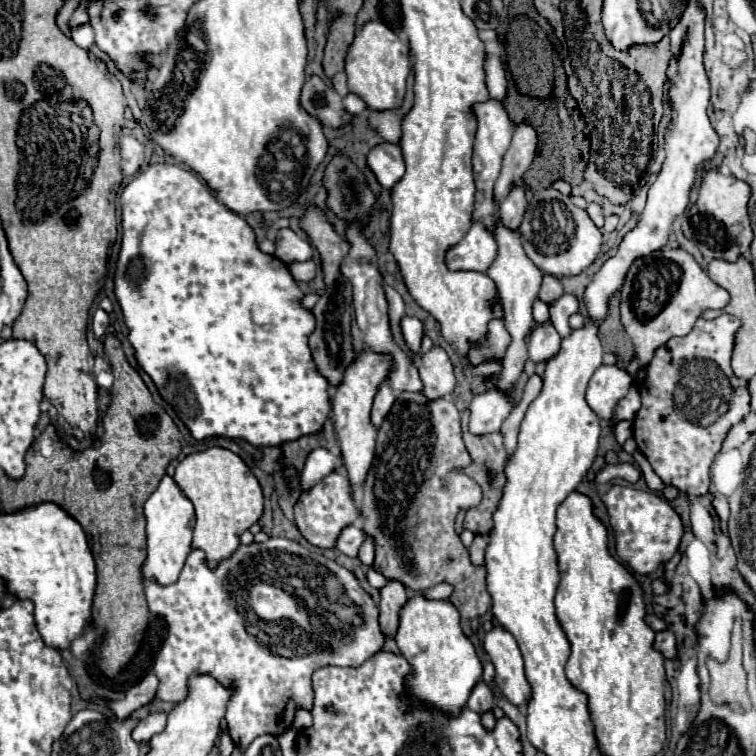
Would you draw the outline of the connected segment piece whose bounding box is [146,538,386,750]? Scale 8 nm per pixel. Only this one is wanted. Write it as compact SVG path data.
M268 538L266 542L260 542L260 544L258 542L240 544L232 556L220 560L218 566L214 566L214 568L210 568L206 564L204 552L200 548L196 548L186 558L186 564L184 564L184 568L180 572L180 578L174 584L162 586L156 580L148 580L146 582L146 600L148 600L150 612L164 616L166 618L166 624L168 624L168 636L164 640L164 646L162 646L158 658L156 658L156 664L154 664L156 676L160 680L160 688L158 688L156 698L166 700L166 702L176 702L176 704L182 702L182 700L186 700L186 696L188 696L188 680L194 674L210 674L220 684L230 684L232 696L228 700L226 722L228 722L230 736L236 742L236 748L240 748L240 750L244 750L254 738L258 738L262 734L274 734L274 736L282 734L292 724L292 718L294 718L294 712L296 712L298 706L310 710L310 704L312 704L310 676L312 676L312 672L316 668L328 666L328 664L332 664L332 666L360 666L368 658L372 658L378 650L382 650L382 646L386 642L386 636L380 630L380 622L378 622L380 608L374 604L374 600L370 598L370 594L360 586L360 582L356 580L356 576L350 570L346 570L344 566L336 564L334 560L328 560L326 556L316 554L316 552L300 546L298 542L292 542L292 540L286 540L286 538Z

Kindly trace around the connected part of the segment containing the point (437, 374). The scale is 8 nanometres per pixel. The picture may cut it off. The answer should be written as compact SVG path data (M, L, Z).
M432 348L422 356L422 366L418 368L420 378L424 382L424 396L428 400L438 400L452 396L456 388L456 376L448 354L442 348Z

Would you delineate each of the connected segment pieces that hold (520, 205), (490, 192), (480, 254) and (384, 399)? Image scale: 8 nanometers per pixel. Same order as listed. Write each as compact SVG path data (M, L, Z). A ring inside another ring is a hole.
M520 182L518 186L514 186L510 190L510 194L502 200L500 208L498 208L498 214L502 218L504 224L510 224L510 228L518 228L518 224L522 222L522 216L524 216L524 210L526 210L526 184Z
M488 100L484 104L474 104L474 114L478 118L478 132L476 132L476 142L474 142L474 156L472 156L472 164L474 164L474 182L476 182L476 218L488 218L494 216L496 212L496 198L494 198L494 182L500 174L502 168L502 158L504 152L510 146L510 136L514 130L512 120L508 118L506 110L502 104L498 104L496 100Z
M474 222L466 236L450 248L446 254L446 264L450 270L476 270L486 274L496 254L498 244L494 234L482 222Z
M382 384L376 398L374 398L374 406L372 406L372 424L376 428L382 426L382 422L386 420L390 408L394 404L394 396L392 396L392 390L388 384Z

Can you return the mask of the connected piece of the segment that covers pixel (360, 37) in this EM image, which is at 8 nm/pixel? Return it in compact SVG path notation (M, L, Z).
M380 20L366 22L354 36L352 44L346 52L346 76L350 92L356 92L364 98L368 108L372 110L388 110L398 108L402 104L406 92L406 80L412 68L410 62L410 46L398 38L394 30L390 30Z

